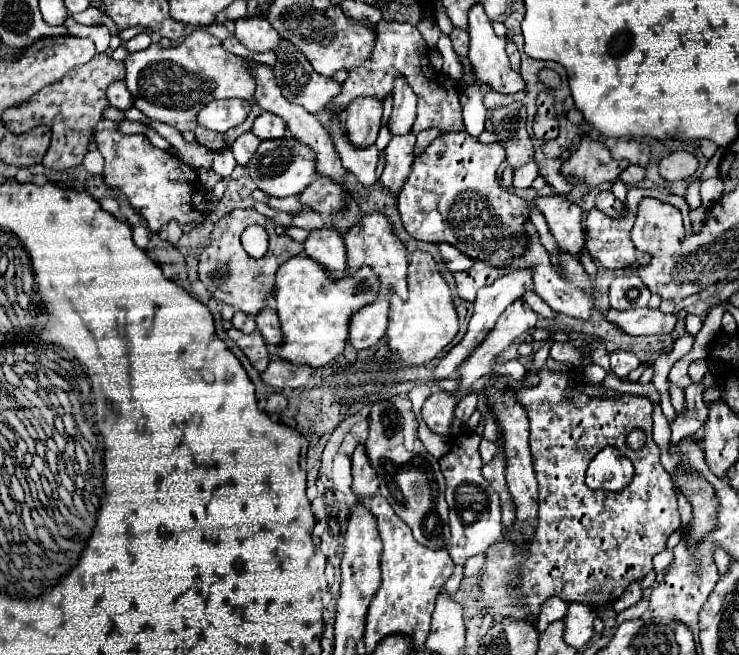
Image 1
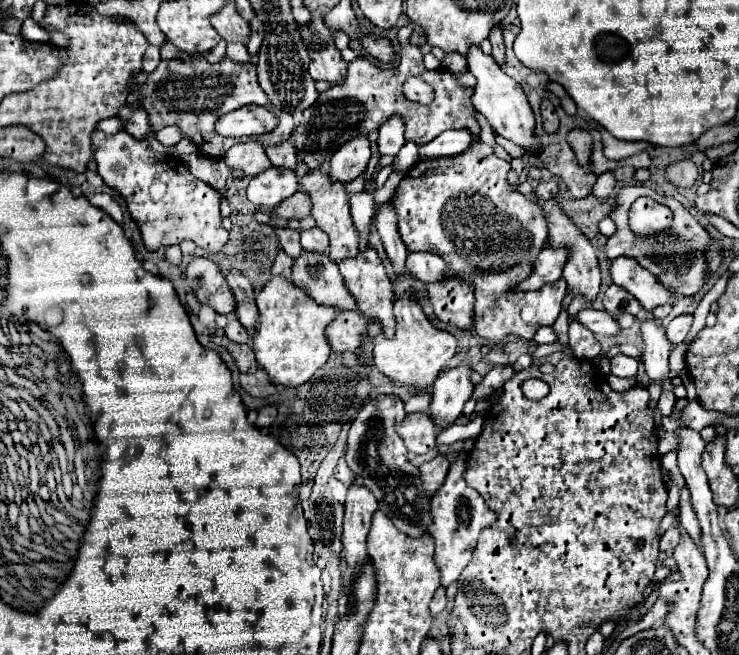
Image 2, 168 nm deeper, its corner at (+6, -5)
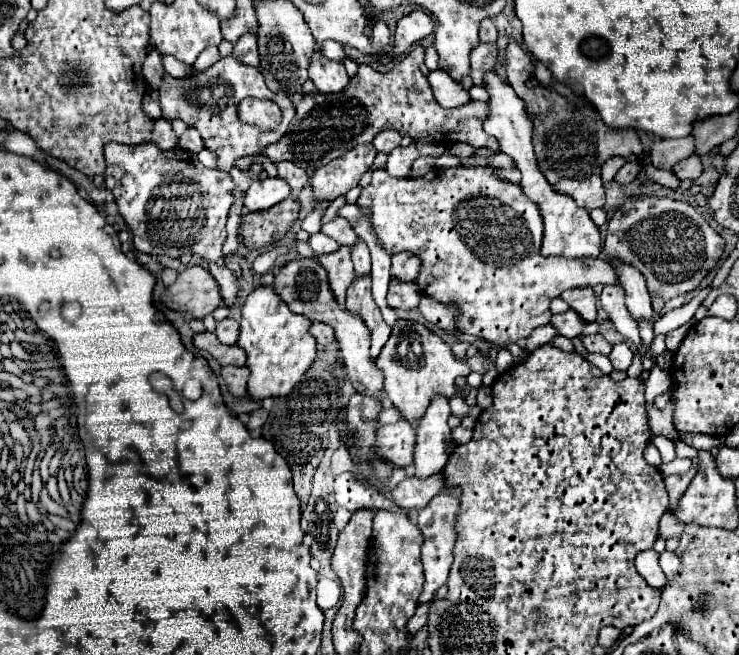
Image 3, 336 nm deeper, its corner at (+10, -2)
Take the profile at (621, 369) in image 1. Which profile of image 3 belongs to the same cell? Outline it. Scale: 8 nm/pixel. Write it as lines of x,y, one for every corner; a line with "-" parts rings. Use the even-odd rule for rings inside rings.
615,344
611,354
609,354
609,360
611,360
615,370
627,370
631,366
633,352
631,352
631,348
627,344

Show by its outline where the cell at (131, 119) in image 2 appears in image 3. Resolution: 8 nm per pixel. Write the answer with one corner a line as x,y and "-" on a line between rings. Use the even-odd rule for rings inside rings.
163,118
159,120
153,120
153,130
151,130
151,136
153,136
153,144
155,146
161,146
161,150
171,150
177,146
179,138
173,134
171,130
171,124
165,122

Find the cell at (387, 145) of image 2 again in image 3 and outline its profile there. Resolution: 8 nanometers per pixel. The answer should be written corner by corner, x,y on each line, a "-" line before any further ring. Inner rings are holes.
385,130
381,134
377,134
377,138
373,138
373,146
377,152
385,152
389,154
393,148
397,148
401,142
401,134
397,134
397,130

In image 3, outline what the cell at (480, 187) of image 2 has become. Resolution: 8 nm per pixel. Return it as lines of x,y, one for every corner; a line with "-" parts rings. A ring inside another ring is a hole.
433,166
421,178
393,178
385,170
377,170
373,174
371,184
367,188
363,188
357,204
371,210
371,222
373,222
379,238
381,238
383,248
389,254
407,250
407,252
413,252
415,256
421,258
423,266
421,266
421,274
417,276
417,286
421,288
421,292
425,292
425,294
429,294
429,296
433,296
433,298
437,298
441,302
457,302
459,308
461,308
461,318
457,318
457,328
463,330
463,332
467,332
467,334
473,334
477,338
483,338
487,344
513,344
513,342
519,342
519,340
527,338
535,328
545,326
551,320
549,318
551,316
549,302
553,298
557,298
567,288
595,286
595,284
617,284
619,282
613,266
609,266
609,262
605,262
603,258
579,258
579,260
543,258
539,254
541,238
543,238
543,218
539,214
537,204
529,202
529,198
525,198
523,190
517,184
511,184
507,180
501,180
497,176
497,168
493,168
493,166
455,166
455,168
447,168
447,170

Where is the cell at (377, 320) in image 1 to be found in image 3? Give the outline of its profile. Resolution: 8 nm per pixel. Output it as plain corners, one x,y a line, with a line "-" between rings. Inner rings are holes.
313,322
313,324
311,324
311,334
315,336
315,340
317,340
319,346
327,346
327,344
335,342
333,328
327,326
327,324
323,324
323,322

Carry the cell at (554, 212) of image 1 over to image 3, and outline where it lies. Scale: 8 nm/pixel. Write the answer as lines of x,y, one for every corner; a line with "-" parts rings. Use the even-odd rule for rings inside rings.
591,286
565,290
561,294
561,300
565,300
583,320
587,320
587,322
595,320
597,310
595,310
595,296
593,296
593,288

